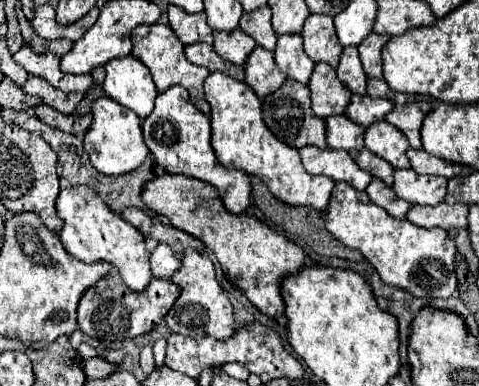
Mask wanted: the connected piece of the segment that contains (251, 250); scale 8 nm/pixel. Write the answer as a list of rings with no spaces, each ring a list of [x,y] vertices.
[[[164,173],[150,179],[148,185],[144,185],[142,201],[150,211],[168,217],[174,227],[200,239],[216,255],[226,277],[246,293],[248,301],[264,315],[276,317],[284,313],[280,281],[304,265],[304,251],[296,243],[288,241],[282,233],[276,233],[256,217],[228,213],[212,185],[184,175]]]

